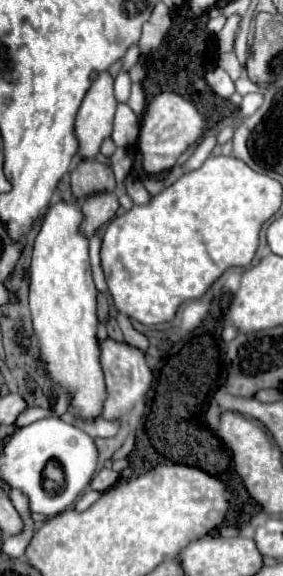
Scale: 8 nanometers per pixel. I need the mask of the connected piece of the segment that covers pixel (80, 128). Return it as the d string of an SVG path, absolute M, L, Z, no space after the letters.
M108 72L96 74L78 116L74 134L78 138L78 158L90 160L100 152L100 144L112 134L112 120L116 112L116 98L112 92L114 80Z

